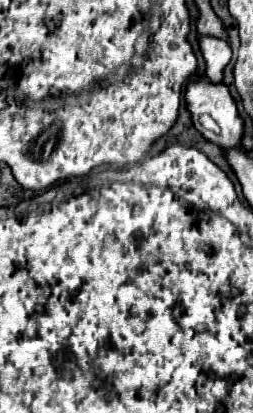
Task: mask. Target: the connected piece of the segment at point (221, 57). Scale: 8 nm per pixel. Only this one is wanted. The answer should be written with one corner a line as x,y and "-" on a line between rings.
199,36
201,52
207,62
207,76
211,82
223,82
223,70
231,62
231,46
219,38

